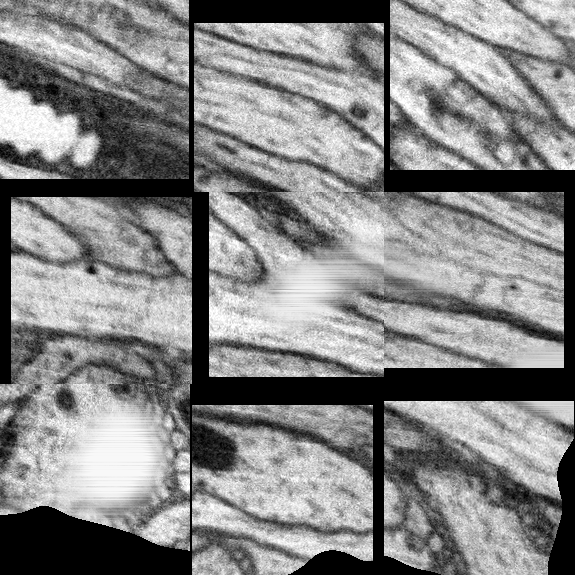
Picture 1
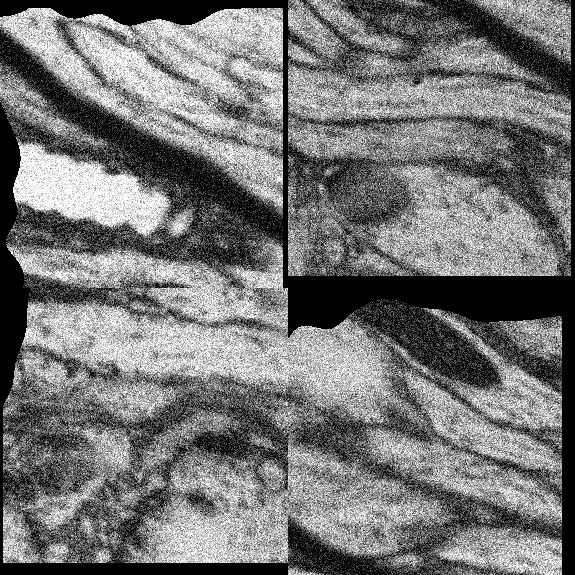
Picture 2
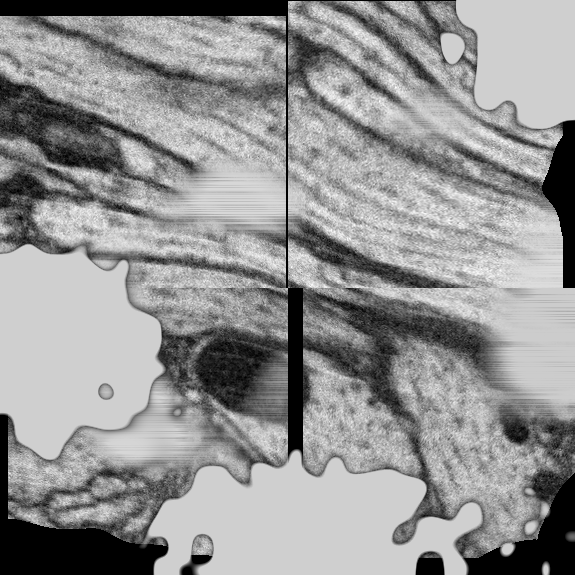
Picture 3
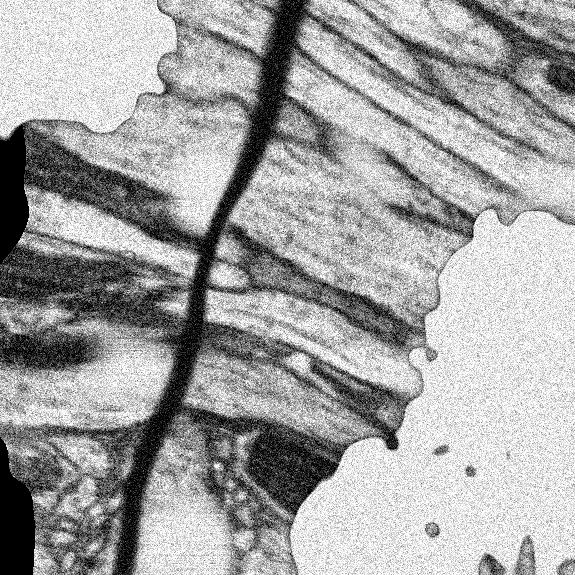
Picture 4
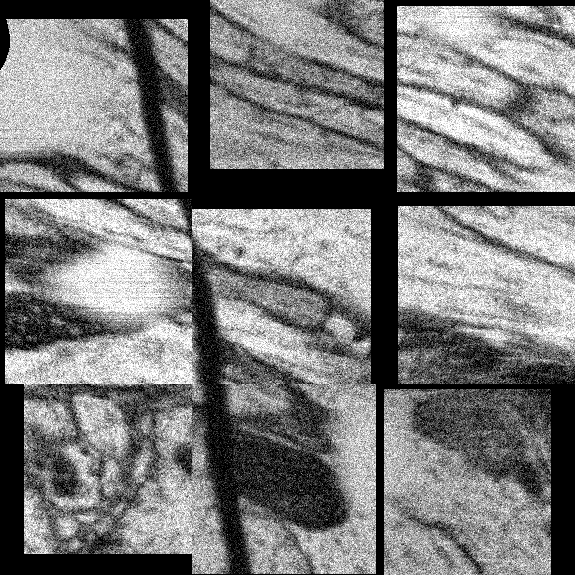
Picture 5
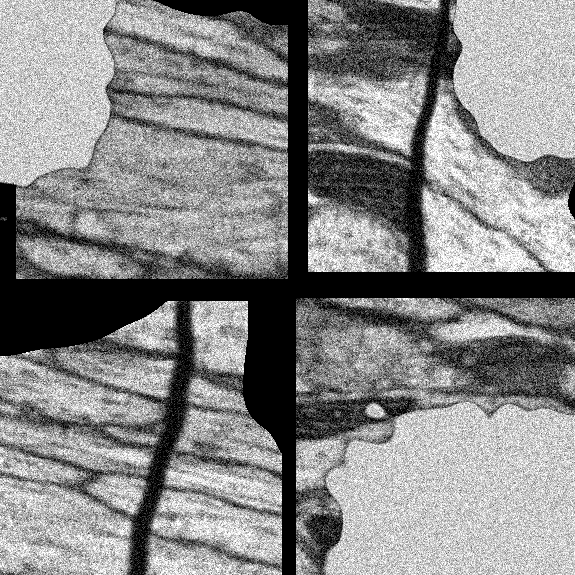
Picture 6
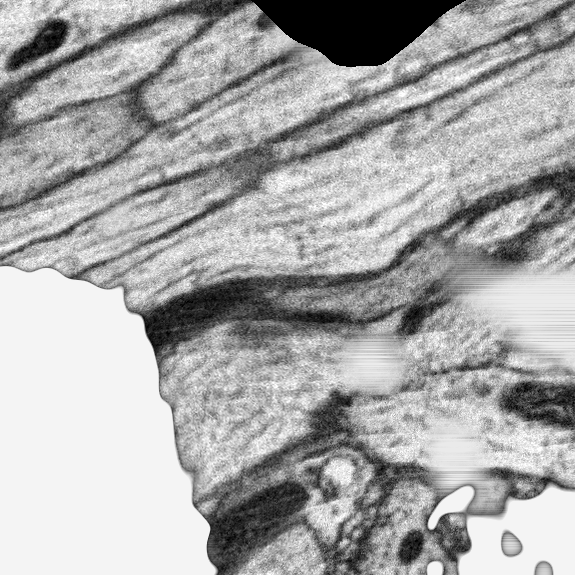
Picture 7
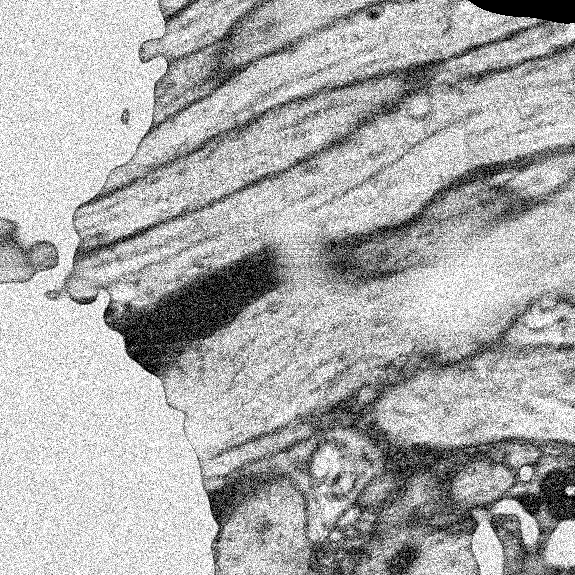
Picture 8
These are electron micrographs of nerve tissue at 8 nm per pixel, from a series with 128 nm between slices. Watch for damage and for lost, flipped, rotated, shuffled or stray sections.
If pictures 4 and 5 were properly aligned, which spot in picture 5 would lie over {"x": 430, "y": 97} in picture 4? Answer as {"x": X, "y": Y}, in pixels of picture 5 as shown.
{"x": 412, "y": 87}

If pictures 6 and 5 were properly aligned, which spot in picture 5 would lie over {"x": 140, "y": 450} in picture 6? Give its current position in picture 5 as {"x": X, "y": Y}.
{"x": 442, "y": 126}

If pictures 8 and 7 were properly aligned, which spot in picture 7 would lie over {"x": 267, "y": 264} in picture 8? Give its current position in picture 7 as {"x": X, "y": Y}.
{"x": 245, "y": 278}

